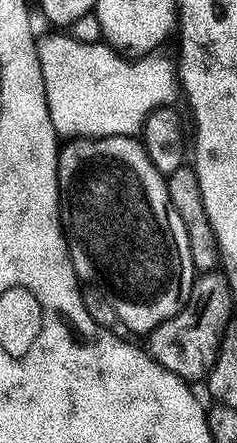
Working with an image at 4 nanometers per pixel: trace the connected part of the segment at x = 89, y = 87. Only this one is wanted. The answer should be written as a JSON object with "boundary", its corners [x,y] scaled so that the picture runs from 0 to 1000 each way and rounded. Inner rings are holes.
{"boundary":[[[291,74],[224,77],[241,79],[156,88],[156,126],[181,156],[181,192],[224,287],[245,307],[278,316],[414,314],[456,305],[574,307],[608,289],[641,251],[717,239],[734,230],[726,223],[755,214],[743,140],[684,120],[544,131],[439,95],[354,97],[316,93]]]}

